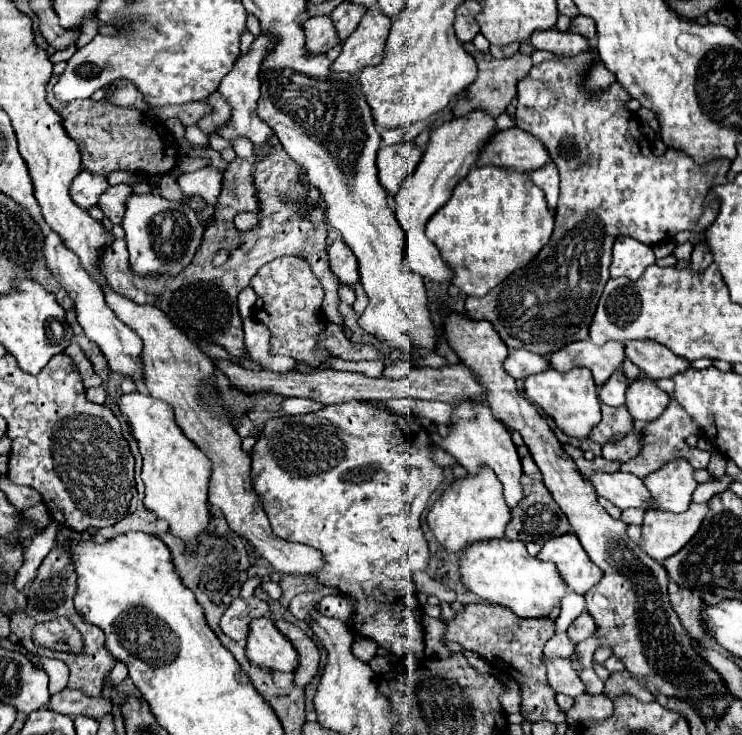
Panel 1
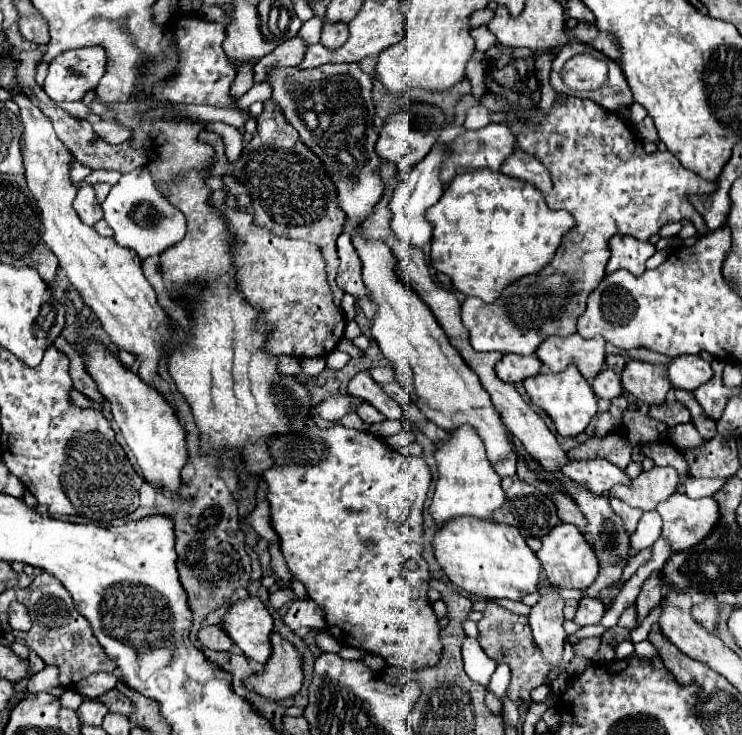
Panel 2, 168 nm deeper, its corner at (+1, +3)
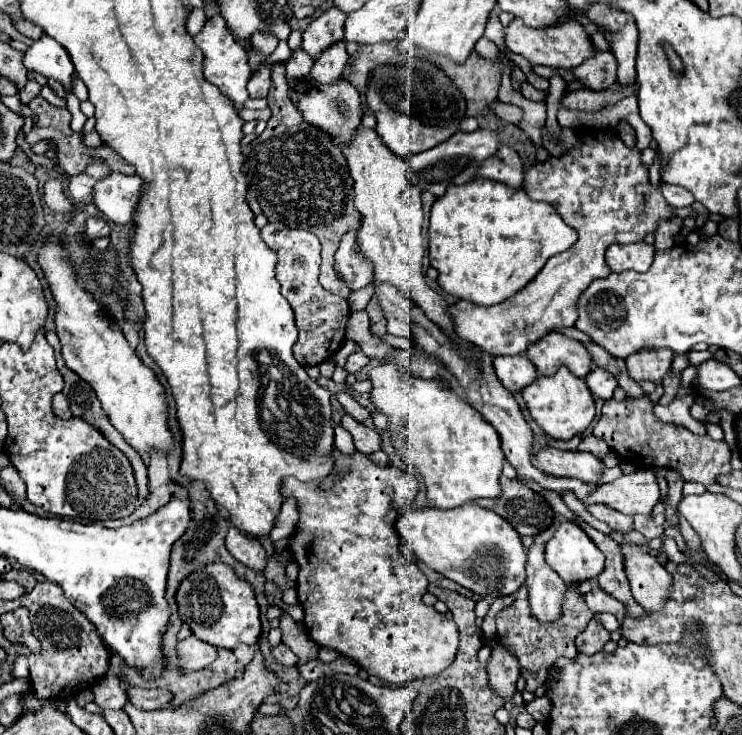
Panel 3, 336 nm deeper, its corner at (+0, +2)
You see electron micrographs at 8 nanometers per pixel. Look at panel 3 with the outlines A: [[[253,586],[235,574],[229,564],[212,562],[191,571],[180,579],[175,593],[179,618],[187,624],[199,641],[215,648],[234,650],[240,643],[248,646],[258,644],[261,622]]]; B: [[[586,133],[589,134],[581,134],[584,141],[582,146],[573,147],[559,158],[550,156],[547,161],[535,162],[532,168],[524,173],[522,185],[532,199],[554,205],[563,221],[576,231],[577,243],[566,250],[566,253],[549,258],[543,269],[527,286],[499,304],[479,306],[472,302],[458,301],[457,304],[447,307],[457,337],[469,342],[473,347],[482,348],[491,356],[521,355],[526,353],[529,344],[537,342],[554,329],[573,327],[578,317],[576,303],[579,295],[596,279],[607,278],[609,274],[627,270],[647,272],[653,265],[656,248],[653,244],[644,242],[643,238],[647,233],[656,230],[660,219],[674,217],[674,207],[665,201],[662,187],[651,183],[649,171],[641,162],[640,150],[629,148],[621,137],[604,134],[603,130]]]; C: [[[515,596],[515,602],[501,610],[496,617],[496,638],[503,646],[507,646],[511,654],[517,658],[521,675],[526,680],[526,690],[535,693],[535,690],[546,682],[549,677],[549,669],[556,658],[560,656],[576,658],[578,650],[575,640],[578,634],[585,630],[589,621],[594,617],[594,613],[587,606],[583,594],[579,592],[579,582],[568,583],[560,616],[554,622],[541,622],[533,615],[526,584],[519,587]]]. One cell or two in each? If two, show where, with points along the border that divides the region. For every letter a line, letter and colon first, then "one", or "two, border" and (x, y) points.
A: one
B: two, border (642, 241), (615, 242), (605, 250), (605, 261), (612, 272)
C: one

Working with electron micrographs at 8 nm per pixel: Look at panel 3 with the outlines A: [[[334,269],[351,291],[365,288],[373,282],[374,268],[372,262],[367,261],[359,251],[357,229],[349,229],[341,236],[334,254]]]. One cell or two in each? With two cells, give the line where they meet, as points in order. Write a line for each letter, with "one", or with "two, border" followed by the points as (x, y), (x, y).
A: one

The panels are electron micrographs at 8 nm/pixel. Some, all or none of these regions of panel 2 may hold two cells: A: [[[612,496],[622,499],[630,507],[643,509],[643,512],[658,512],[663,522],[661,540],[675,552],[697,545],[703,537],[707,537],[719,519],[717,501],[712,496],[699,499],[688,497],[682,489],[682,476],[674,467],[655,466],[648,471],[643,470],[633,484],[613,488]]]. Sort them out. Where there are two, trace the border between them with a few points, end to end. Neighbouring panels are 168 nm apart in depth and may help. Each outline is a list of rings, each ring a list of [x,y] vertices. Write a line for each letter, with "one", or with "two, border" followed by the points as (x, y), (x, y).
A: two, border (682, 490), (662, 500), (655, 509)

